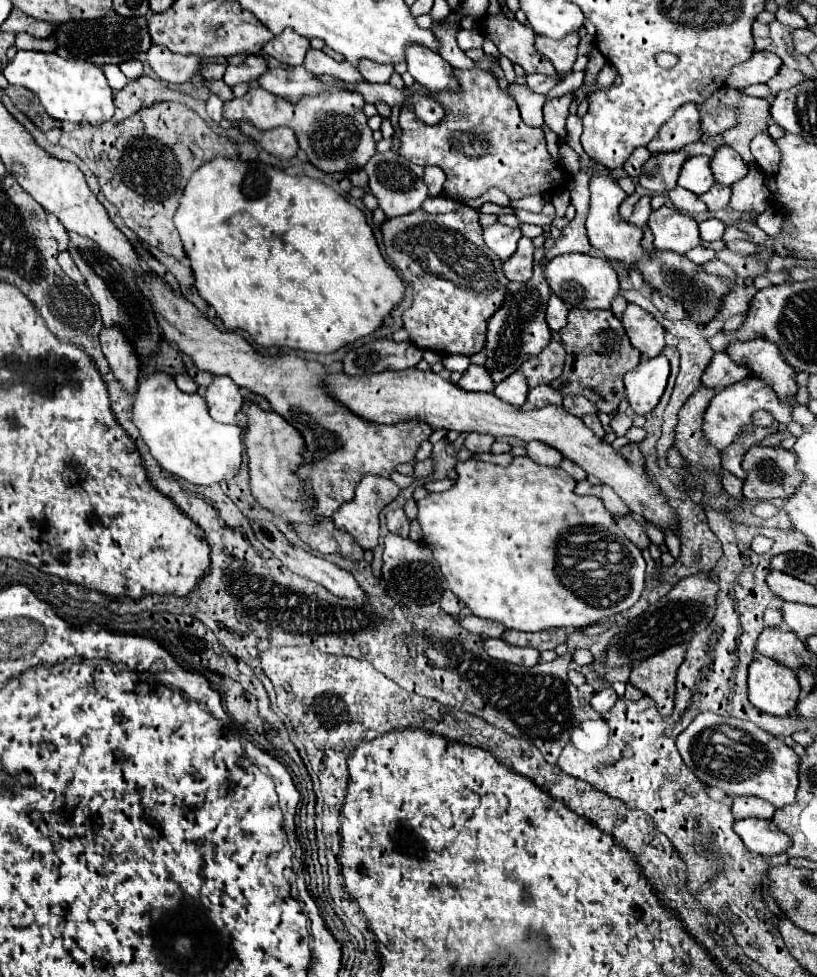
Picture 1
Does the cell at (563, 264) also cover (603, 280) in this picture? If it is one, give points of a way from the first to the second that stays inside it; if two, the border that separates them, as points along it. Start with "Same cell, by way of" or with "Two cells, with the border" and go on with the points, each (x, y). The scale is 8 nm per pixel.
Same cell, by way of (584, 274)

